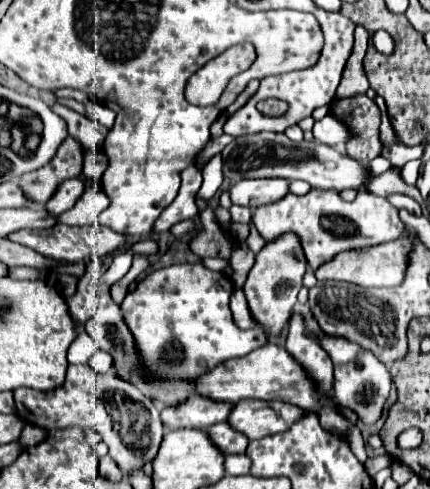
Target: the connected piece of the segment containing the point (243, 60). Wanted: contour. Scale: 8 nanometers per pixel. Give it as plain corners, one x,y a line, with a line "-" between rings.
251,43
233,45
219,57
203,65
189,81
185,97
195,105
215,105
227,87
229,79
251,67
255,61
255,47

